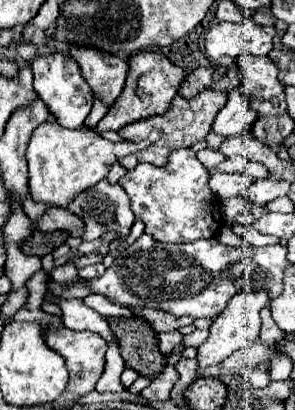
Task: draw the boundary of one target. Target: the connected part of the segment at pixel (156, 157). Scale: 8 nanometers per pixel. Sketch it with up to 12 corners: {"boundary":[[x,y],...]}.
{"boundary":[[176,96],[162,116],[118,130],[150,146],[118,160],[126,170],[154,166],[206,138],[228,96]]}

